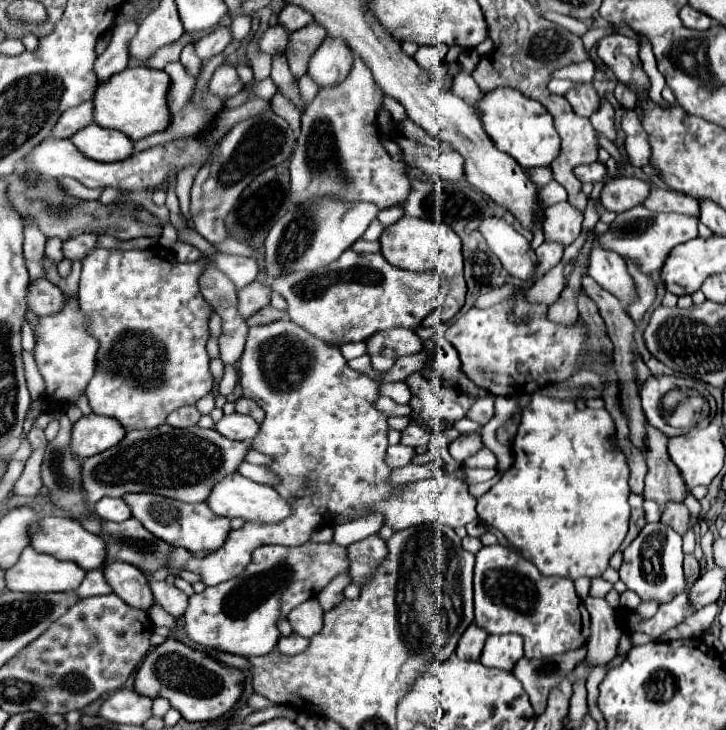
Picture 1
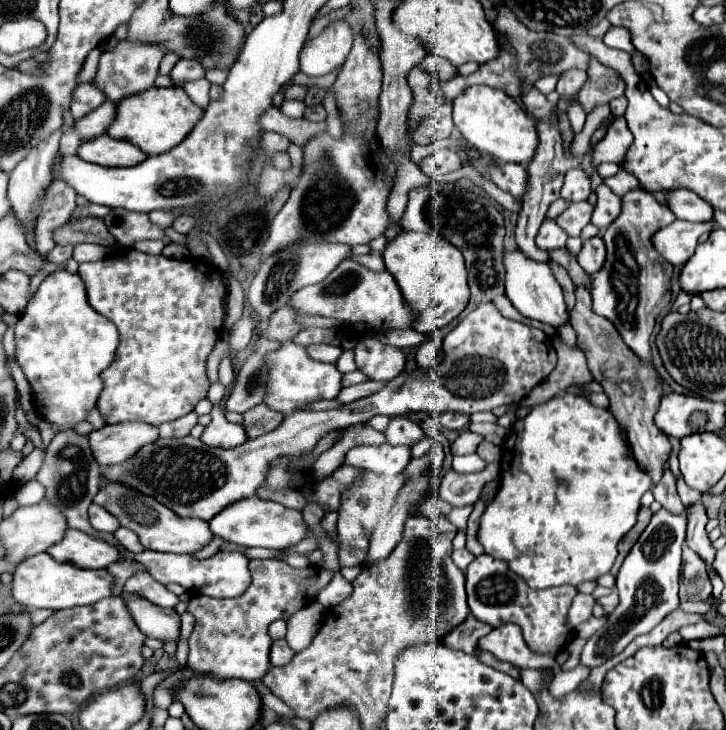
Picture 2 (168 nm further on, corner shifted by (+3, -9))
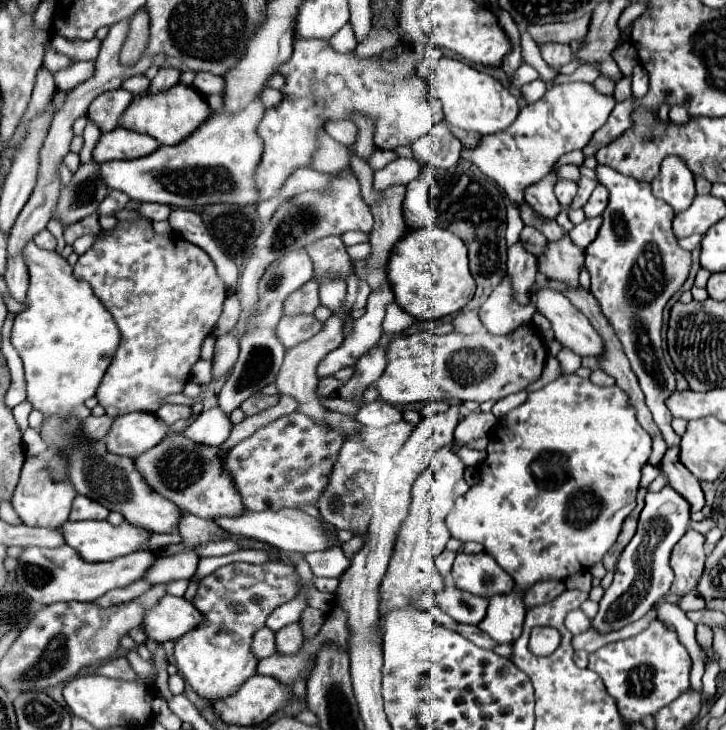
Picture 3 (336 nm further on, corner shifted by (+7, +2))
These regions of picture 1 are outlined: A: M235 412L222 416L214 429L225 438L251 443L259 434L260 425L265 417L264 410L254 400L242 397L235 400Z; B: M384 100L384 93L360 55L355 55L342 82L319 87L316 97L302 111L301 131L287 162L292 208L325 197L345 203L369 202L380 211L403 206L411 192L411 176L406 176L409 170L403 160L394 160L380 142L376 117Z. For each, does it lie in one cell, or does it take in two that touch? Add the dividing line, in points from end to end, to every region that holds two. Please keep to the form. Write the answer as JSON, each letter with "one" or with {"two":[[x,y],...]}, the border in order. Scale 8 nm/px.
{"A":{"two":[[235,412],[238,411],[249,415],[259,425]]},"B":"one"}

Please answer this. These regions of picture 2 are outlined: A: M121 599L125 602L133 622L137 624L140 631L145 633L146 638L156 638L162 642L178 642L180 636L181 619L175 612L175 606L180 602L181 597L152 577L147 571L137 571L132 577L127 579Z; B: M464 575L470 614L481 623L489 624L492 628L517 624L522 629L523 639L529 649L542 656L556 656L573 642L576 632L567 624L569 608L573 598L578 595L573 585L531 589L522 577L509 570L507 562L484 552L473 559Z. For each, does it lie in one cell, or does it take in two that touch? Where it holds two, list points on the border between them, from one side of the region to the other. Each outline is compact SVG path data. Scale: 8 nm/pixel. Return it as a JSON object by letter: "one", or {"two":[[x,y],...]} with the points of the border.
{"A":{"two":[[123,593],[138,593],[159,606],[173,608]]},"B":"one"}

